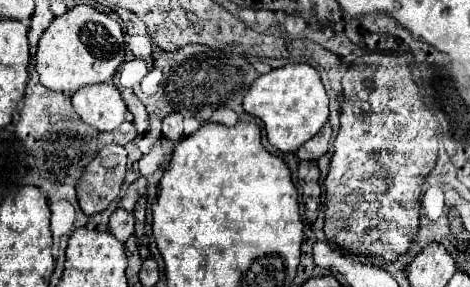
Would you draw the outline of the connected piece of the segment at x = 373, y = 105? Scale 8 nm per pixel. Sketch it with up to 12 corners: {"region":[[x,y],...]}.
{"region":[[401,54],[343,76],[327,238],[395,262],[437,124]]}

